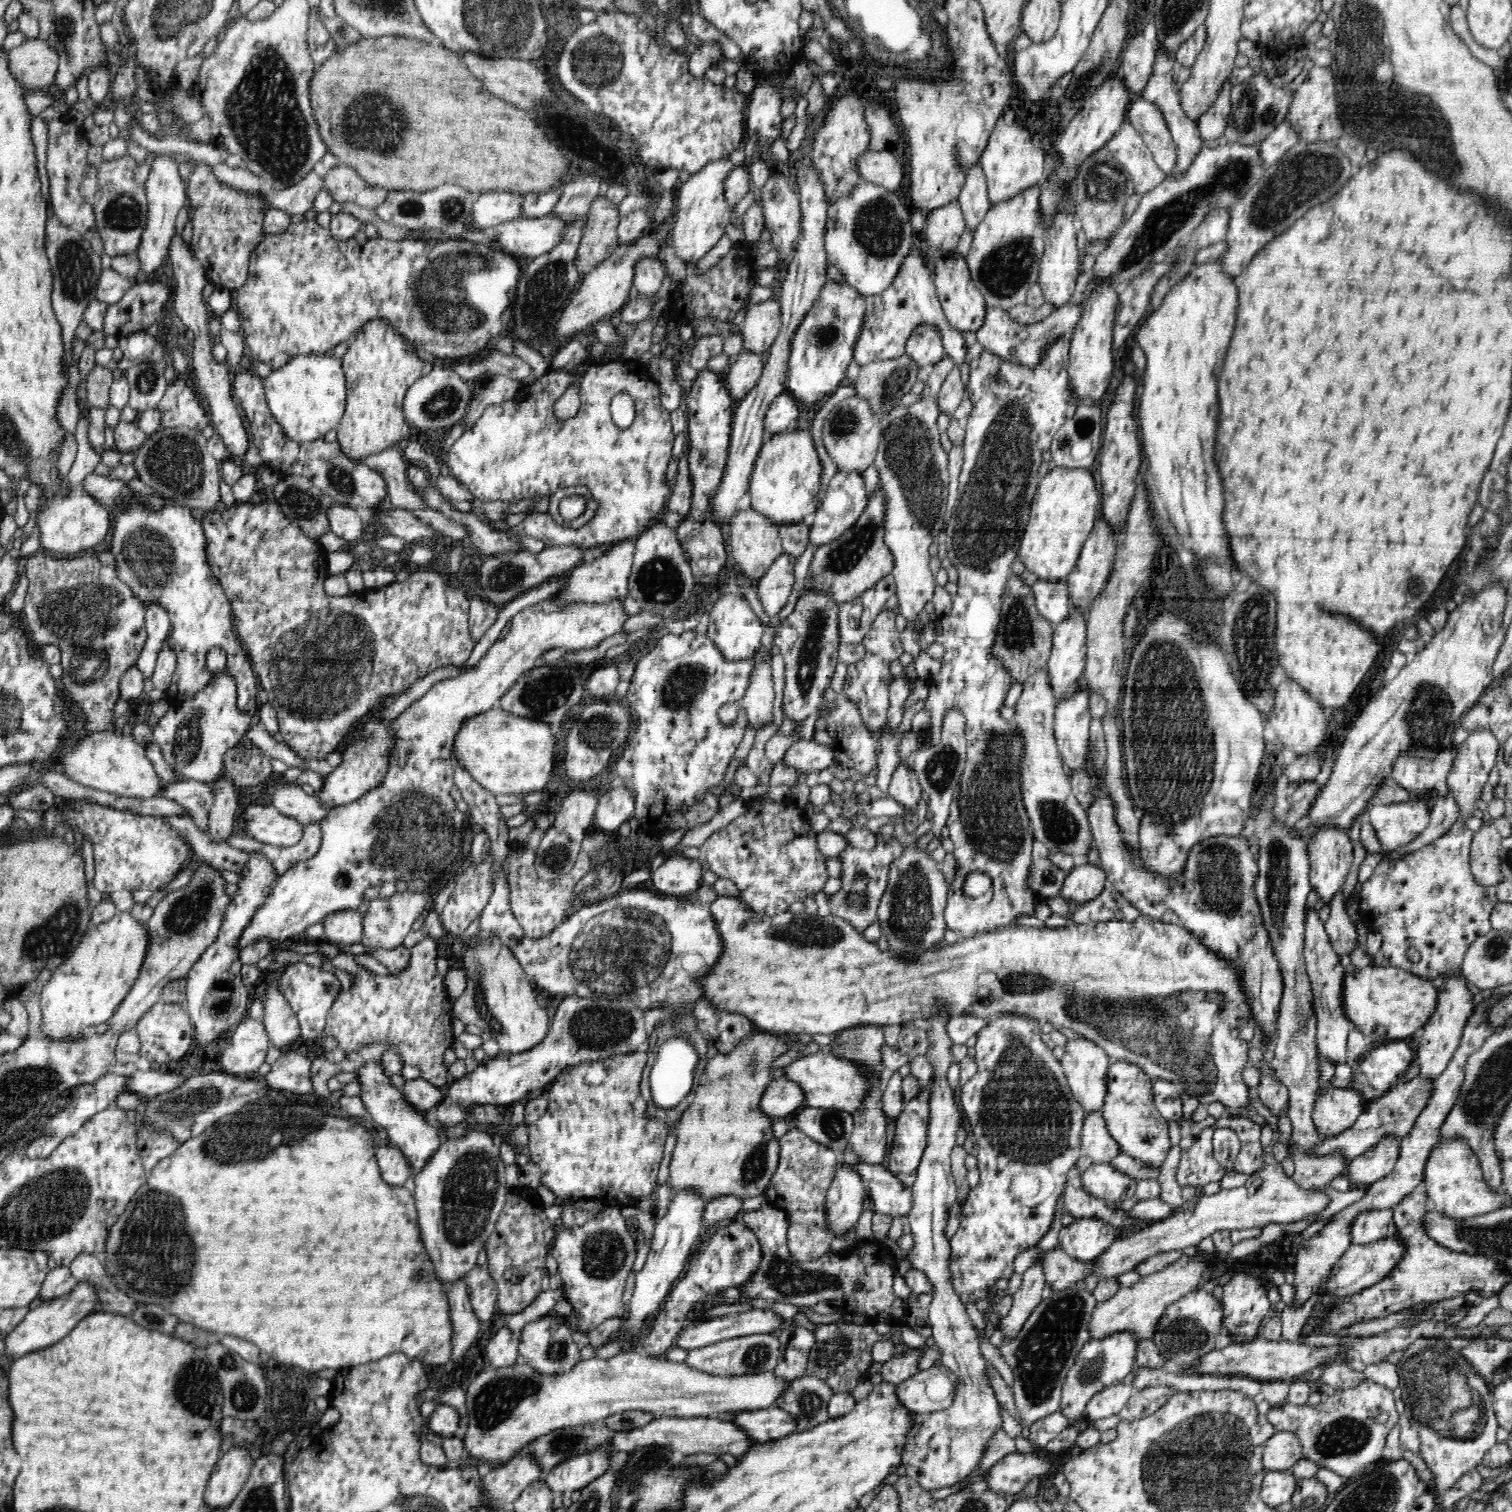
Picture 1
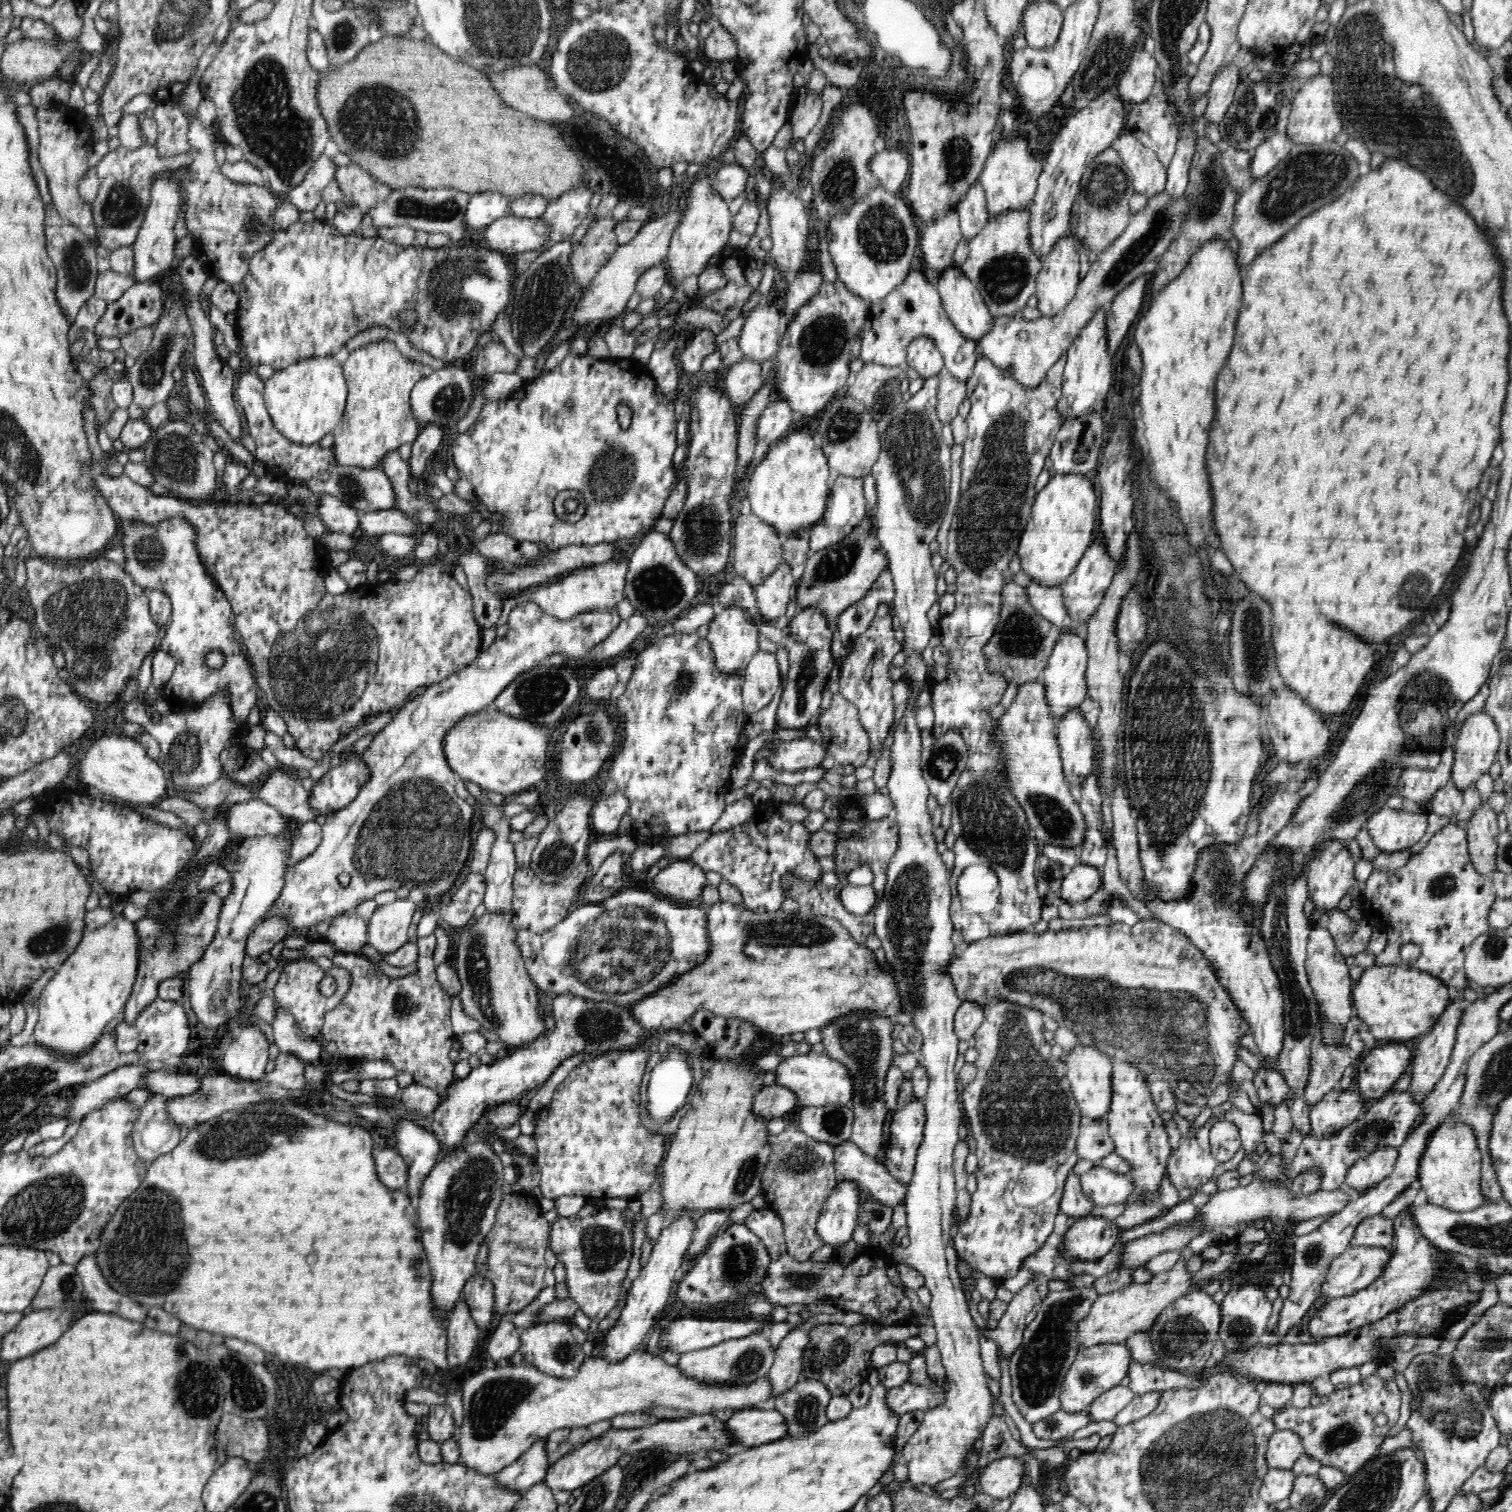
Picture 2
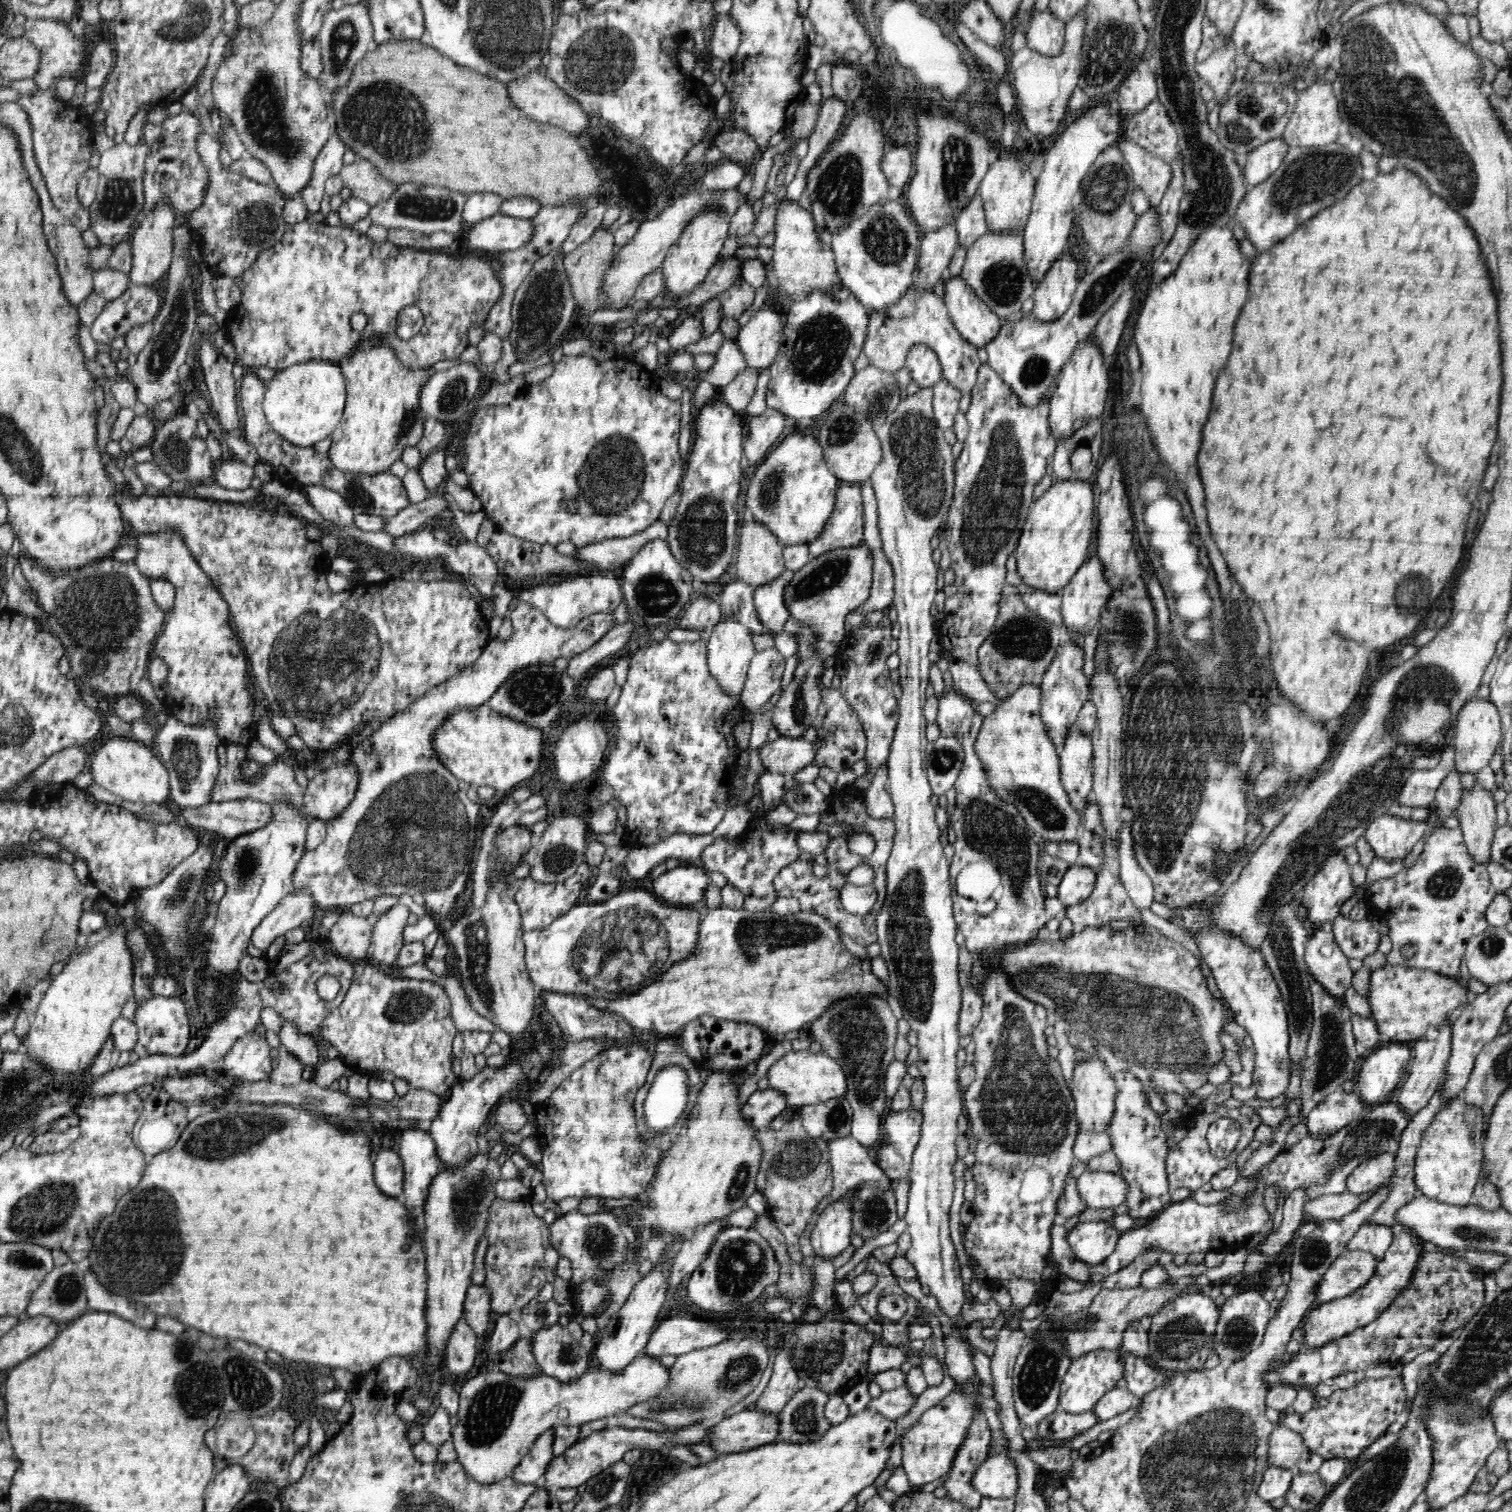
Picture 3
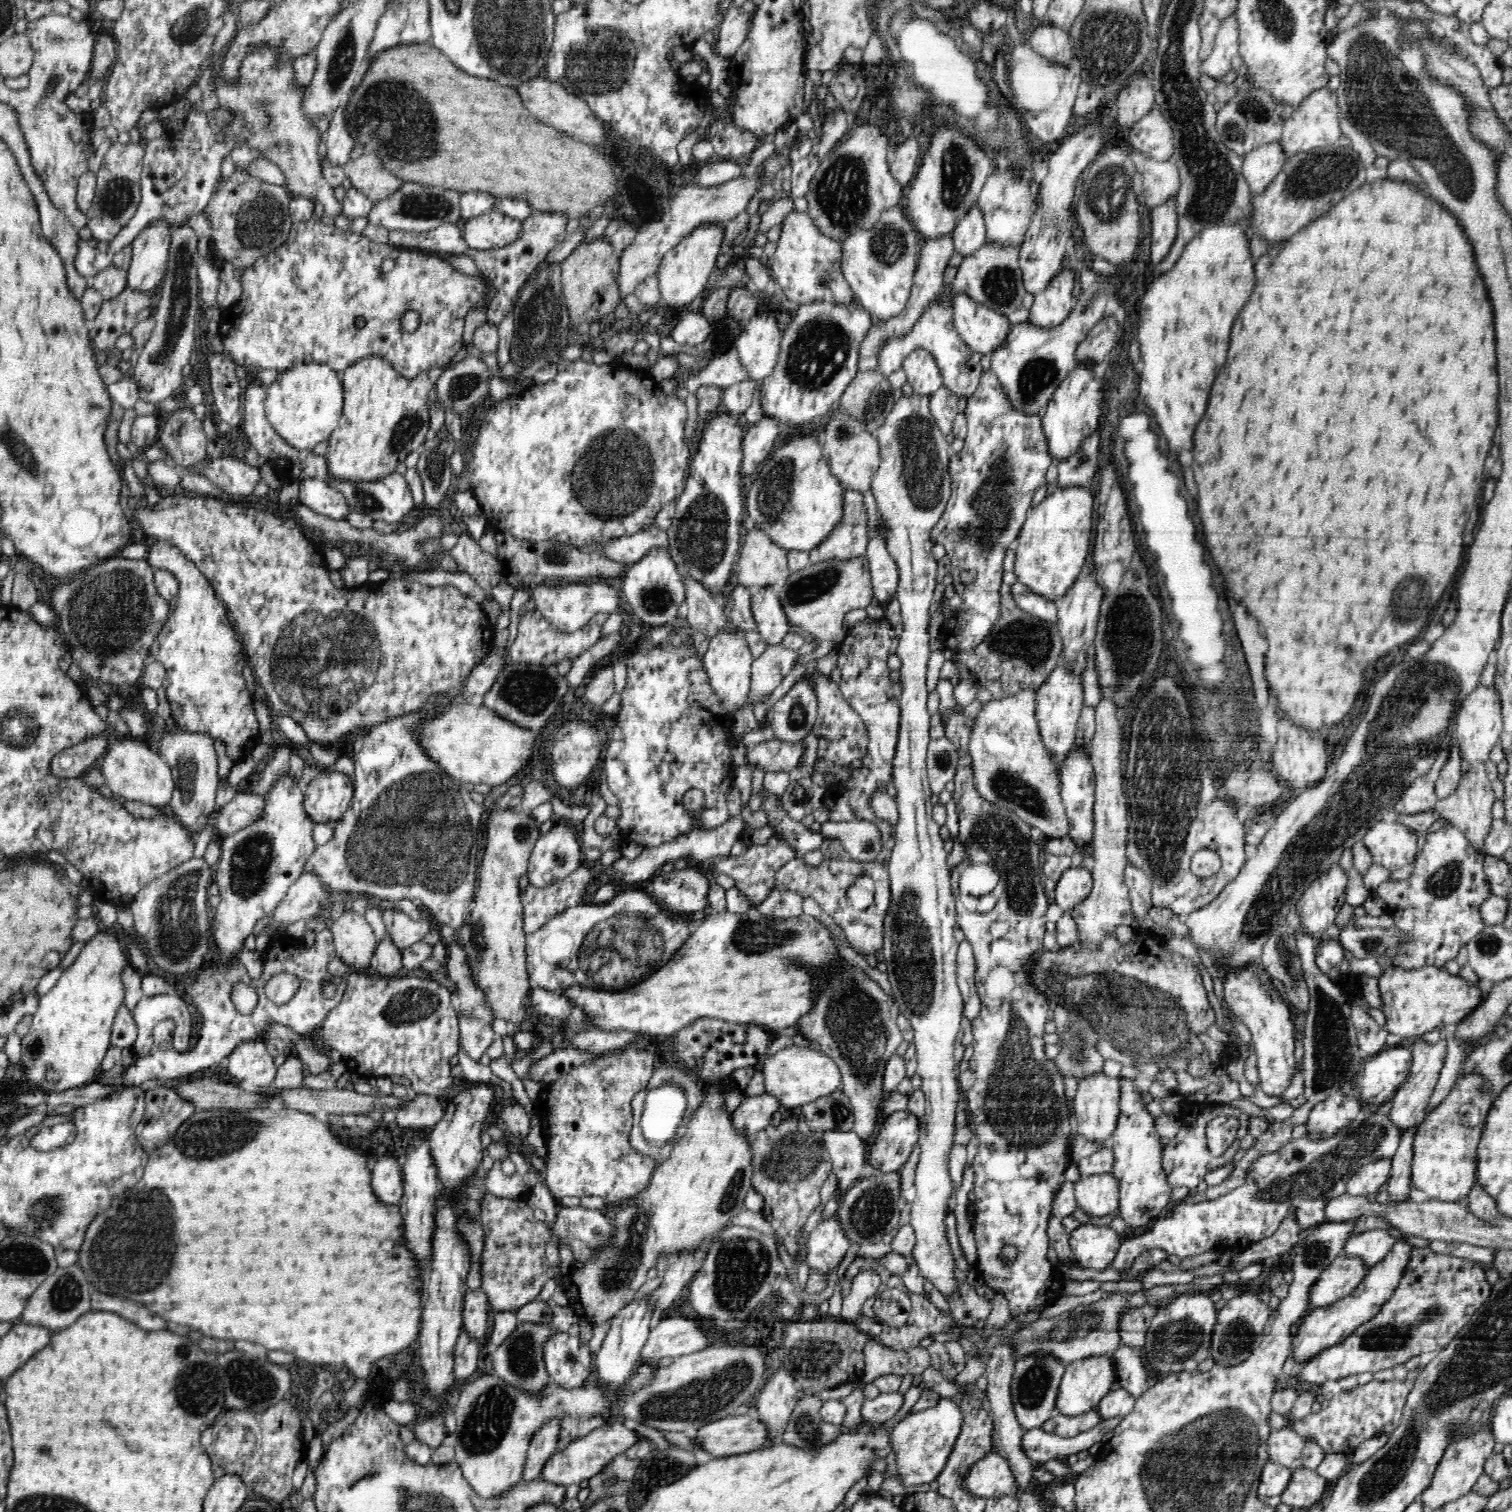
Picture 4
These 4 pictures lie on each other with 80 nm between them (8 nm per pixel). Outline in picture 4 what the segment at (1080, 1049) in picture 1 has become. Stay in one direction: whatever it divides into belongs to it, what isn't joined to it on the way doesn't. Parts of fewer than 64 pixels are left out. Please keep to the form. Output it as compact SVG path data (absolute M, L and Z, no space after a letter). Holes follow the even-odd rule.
M1103 1071L1089 1074L1080 1079L1072 1110L1075 1132L1080 1133L1085 1140L1097 1142L1097 1144L1110 1140L1121 1113L1119 1109L1120 1089L1119 1079L1107 1077Z

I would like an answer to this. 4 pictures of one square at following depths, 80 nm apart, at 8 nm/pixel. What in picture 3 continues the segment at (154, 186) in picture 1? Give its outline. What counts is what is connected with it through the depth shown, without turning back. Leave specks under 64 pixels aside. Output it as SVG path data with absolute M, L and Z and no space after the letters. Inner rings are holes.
M160 202L160 206L156 206L154 212L148 213L147 217L139 222L130 239L132 253L130 282L135 285L152 285L168 272L168 266L172 262L172 242L174 242L172 230L177 223L173 210L170 210L165 202Z

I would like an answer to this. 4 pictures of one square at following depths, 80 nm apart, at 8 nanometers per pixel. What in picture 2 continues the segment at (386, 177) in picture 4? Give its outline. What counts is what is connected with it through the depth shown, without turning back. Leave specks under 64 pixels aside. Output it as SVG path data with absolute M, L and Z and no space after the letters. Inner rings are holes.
M359 163L340 165L334 171L334 179L339 189L346 194L346 198L360 208L372 209L384 202L392 192L392 187L380 182Z

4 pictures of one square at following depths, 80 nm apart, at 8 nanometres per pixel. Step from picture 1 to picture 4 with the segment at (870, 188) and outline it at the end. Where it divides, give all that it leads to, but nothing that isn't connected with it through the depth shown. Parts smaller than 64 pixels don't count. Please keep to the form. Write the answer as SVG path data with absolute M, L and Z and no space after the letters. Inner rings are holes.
M892 208L883 214L883 220L874 228L856 230L840 243L844 278L851 286L854 298L870 313L872 319L886 321L902 313L911 296L920 252L918 234L904 216L902 208Z

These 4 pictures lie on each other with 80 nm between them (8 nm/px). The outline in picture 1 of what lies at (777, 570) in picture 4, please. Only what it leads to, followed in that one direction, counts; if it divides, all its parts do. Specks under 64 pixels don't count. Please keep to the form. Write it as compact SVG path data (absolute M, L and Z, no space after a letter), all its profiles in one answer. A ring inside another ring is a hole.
M752 507L736 510L730 521L728 546L732 547L732 556L743 570L744 576L755 584L767 572L775 558L784 552L779 526Z

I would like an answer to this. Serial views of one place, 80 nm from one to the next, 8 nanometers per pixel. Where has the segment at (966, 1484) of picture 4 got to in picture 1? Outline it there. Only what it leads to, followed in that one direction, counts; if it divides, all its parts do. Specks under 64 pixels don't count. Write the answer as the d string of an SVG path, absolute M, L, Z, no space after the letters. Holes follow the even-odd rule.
M1012 1453L1006 1455L989 1469L986 1482L994 1493L1016 1494L1030 1480L1050 1472L1052 1464L1048 1458L1032 1454Z

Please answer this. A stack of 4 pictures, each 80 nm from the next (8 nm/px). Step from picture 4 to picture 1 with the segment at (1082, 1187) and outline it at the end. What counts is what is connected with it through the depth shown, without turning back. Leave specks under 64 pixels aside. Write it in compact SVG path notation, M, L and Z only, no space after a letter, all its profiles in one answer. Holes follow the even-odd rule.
M1093 1163L1081 1174L1087 1193L1103 1201L1121 1203L1132 1198L1136 1192L1136 1179L1115 1170L1110 1163Z

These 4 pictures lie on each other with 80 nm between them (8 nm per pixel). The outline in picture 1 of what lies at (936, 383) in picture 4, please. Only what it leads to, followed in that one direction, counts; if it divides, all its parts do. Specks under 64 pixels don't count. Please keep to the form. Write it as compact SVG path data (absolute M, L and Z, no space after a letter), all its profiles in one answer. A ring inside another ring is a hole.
M920 325L908 337L905 353L916 361L919 367L941 361L944 345L940 340L940 333L936 332L934 325Z

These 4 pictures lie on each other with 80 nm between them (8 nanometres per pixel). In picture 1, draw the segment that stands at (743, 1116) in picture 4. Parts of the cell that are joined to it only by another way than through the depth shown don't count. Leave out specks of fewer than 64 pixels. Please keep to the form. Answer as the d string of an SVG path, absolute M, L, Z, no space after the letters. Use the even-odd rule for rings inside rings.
M784 1076L773 1079L760 1098L760 1107L766 1115L772 1118L783 1118L794 1112L804 1103L804 1093L800 1085L794 1081L785 1080Z

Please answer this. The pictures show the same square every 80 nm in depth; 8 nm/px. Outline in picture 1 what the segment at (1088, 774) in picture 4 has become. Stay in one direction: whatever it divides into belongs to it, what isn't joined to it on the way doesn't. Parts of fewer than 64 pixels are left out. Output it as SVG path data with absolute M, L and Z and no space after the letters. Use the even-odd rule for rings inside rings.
M1080 677L1080 692L1058 701L1055 706L1054 736L1063 764L1068 769L1085 769L1090 728L1088 682Z

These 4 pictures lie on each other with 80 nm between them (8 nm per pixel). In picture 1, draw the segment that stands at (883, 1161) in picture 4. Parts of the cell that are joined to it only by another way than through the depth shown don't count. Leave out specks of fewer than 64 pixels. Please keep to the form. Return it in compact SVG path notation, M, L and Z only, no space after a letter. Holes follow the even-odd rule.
M933 1081L927 1084L910 1102L905 1103L904 1110L901 1110L900 1116L896 1118L894 1138L890 1143L890 1152L888 1152L887 1169L899 1178L906 1186L911 1187L916 1180L916 1170L920 1164L926 1147L926 1138L928 1138L928 1096L932 1090Z

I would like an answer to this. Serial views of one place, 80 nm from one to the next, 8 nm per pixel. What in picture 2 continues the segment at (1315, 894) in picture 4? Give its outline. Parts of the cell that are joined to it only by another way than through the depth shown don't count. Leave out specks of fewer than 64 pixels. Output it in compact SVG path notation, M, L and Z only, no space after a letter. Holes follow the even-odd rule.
M1343 842L1320 844L1306 870L1309 896L1320 912L1334 913L1355 880L1355 862Z

